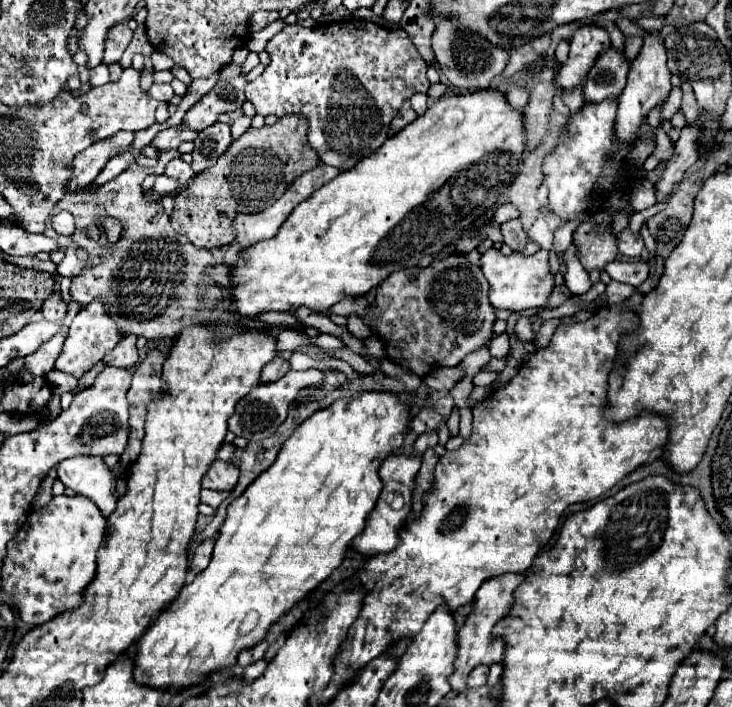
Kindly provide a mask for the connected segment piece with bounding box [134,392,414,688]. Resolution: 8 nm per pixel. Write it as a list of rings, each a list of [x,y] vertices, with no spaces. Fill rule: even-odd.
[[[362,392],[360,396],[354,396],[354,398],[338,398],[328,408],[322,408],[322,410],[314,412],[310,418],[306,418],[294,430],[294,436],[290,436],[290,440],[286,440],[286,444],[282,446],[282,452],[278,452],[278,460],[274,460],[274,464],[266,472],[262,472],[262,476],[258,476],[258,480],[254,480],[254,484],[250,484],[250,488],[228,506],[228,516],[226,516],[226,520],[220,528],[220,534],[216,538],[216,546],[214,546],[214,554],[212,554],[210,564],[190,584],[186,584],[180,590],[178,598],[172,600],[170,606],[166,606],[162,610],[162,614],[150,624],[150,628],[136,642],[134,680],[138,684],[146,684],[146,686],[154,686],[154,688],[176,688],[176,686],[200,684],[206,678],[208,672],[232,666],[236,662],[240,650],[252,648],[254,644],[258,644],[266,636],[272,622],[276,622],[298,600],[302,600],[320,582],[324,582],[340,566],[340,562],[342,562],[348,546],[352,544],[352,540],[358,534],[362,534],[366,518],[374,510],[374,504],[378,502],[378,496],[382,492],[382,480],[378,476],[378,468],[380,468],[382,460],[386,460],[386,456],[392,456],[394,450],[400,450],[404,446],[404,436],[410,430],[410,420],[412,418],[414,416],[410,414],[410,406],[400,396],[390,394],[390,392]]]

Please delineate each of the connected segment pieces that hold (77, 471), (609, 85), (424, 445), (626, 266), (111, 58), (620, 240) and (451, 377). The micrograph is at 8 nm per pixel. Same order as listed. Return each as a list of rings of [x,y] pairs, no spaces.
[[[74,456],[62,460],[58,464],[58,478],[66,488],[72,488],[76,494],[90,498],[102,512],[102,516],[110,516],[116,508],[114,498],[114,482],[116,478],[104,466],[98,456]]]
[[[610,46],[610,48],[602,50],[586,76],[584,100],[602,102],[606,98],[618,96],[626,86],[628,68],[630,68],[630,64],[618,48]]]
[[[424,432],[424,434],[420,434],[420,436],[416,438],[416,442],[414,442],[414,450],[416,450],[418,454],[422,454],[424,450],[434,448],[436,444],[438,444],[438,436],[436,436],[436,432]]]
[[[610,262],[606,266],[606,272],[612,276],[612,280],[640,286],[648,278],[648,264],[646,262]]]
[[[122,22],[122,24],[114,24],[114,28],[110,28],[108,36],[106,36],[106,52],[104,52],[104,62],[112,64],[112,62],[120,62],[126,46],[132,40],[132,30]]]
[[[624,230],[622,234],[618,234],[616,244],[618,244],[620,254],[630,256],[630,258],[638,258],[644,252],[644,240],[642,240],[642,236],[634,234],[630,230]]]
[[[454,366],[454,368],[436,368],[426,376],[426,384],[432,390],[450,390],[460,378],[462,378],[462,372],[460,372],[458,366]]]

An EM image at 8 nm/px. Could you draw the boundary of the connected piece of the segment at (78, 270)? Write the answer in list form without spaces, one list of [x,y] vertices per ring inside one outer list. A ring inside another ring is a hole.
[[[70,244],[66,248],[66,258],[58,264],[58,274],[68,276],[68,278],[76,278],[78,274],[82,274],[84,266],[86,266],[86,262],[84,262],[84,256],[80,258],[80,248],[76,244]]]

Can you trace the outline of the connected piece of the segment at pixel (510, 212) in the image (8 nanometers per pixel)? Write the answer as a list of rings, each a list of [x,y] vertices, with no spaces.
[[[504,204],[504,206],[500,206],[500,208],[494,212],[494,220],[496,220],[498,224],[508,222],[508,220],[518,218],[518,216],[520,216],[520,214],[518,214],[518,210],[516,210],[512,204]]]

